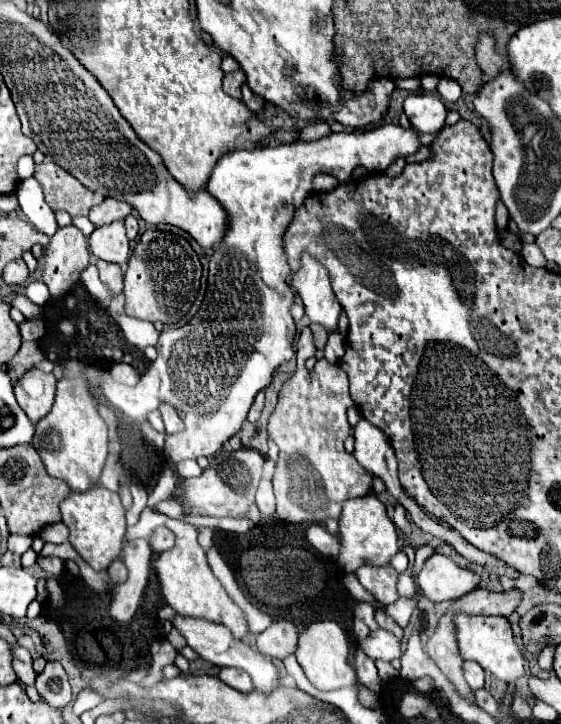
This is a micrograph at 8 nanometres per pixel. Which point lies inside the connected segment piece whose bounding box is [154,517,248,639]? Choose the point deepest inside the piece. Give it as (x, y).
(188, 585)

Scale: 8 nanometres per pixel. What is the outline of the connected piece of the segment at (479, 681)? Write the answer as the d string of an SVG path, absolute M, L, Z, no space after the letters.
M464 661L464 677L468 681L468 685L476 691L476 689L482 689L484 687L484 671L478 663L474 661Z

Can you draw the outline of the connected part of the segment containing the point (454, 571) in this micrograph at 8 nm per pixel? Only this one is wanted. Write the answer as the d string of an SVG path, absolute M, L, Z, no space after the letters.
M434 553L416 575L416 585L424 597L432 603L448 603L454 601L466 591L474 591L478 587L480 577L474 571L460 569L450 557Z

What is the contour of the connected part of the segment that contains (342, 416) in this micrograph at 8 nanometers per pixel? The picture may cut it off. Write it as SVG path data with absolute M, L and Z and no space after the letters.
M320 359L312 371L306 371L304 365L298 367L298 371L284 383L282 391L280 391L280 397L278 397L278 405L274 409L274 413L270 415L270 421L268 421L268 435L274 439L274 443L280 447L280 457L278 457L278 463L276 463L276 473L274 473L274 495L276 495L276 515L282 519L282 521L290 521L290 523L312 523L312 521L324 521L324 519L340 519L340 513L342 513L342 503L348 501L348 499L354 499L354 497L364 497L372 491L372 475L354 459L352 453L346 453L344 451L344 445L342 441L350 435L350 423L346 419L346 411L348 407L354 407L354 401L350 397L350 389L348 389L348 375L346 371L340 367L340 365L332 365L328 363L326 359Z

